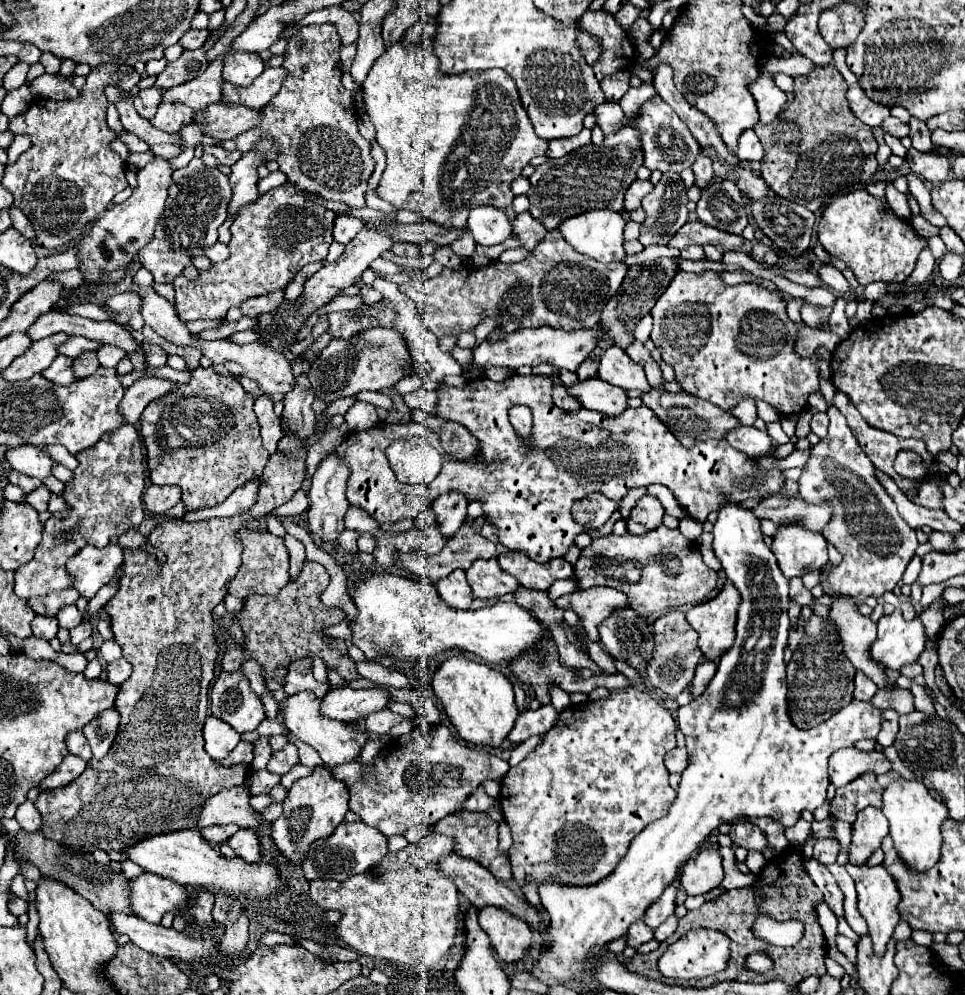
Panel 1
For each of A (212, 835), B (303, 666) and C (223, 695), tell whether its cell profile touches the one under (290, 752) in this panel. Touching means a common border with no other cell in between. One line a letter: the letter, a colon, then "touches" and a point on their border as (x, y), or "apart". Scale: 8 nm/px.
A: apart
B: apart
C: apart

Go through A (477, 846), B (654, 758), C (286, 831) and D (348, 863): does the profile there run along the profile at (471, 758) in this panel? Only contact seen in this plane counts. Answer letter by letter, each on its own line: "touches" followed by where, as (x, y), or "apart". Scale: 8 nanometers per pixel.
A: touches (450, 814)
B: touches (505, 774)
C: touches (344, 784)
D: touches (373, 826)

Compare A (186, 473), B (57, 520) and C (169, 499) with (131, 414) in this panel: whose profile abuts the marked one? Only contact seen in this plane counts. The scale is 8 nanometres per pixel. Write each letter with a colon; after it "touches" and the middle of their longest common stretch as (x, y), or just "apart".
A: touches (152, 401)
B: touches (131, 423)
C: apart

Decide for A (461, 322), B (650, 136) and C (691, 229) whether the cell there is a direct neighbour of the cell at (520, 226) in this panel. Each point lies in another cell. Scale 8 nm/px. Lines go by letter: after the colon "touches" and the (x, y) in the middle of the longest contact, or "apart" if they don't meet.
A: touches (540, 241)
B: apart
C: apart

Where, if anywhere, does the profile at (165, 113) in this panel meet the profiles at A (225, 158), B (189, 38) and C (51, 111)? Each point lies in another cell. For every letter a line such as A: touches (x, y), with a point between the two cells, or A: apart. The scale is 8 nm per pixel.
A: apart
B: apart
C: apart

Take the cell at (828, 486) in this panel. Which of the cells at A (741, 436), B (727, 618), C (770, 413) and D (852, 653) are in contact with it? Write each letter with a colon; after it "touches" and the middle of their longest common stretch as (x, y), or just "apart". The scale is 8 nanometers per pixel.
A: apart
B: apart
C: apart
D: touches (846, 597)

